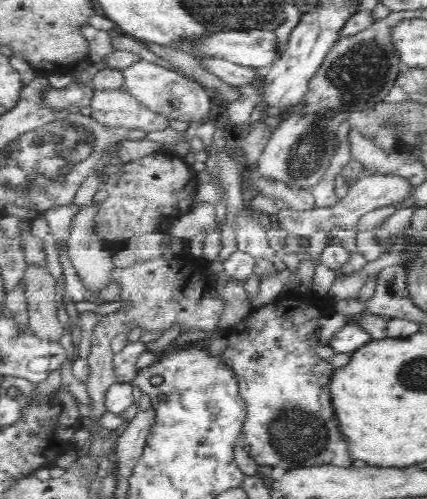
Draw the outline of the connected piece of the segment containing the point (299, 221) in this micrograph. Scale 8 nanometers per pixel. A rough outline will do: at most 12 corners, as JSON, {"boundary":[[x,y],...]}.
{"boundary":[[369,175],[331,206],[278,210],[289,234],[353,230],[366,212],[410,195],[397,176]]}

